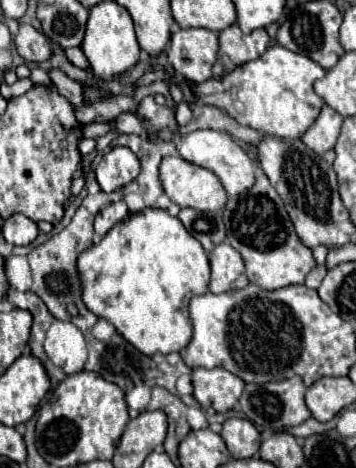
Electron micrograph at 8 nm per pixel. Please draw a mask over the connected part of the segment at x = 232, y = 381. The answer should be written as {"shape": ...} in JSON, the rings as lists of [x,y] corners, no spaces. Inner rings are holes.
{"shape":[[[199,367],[193,369],[193,387],[195,387],[193,395],[203,409],[213,407],[215,411],[223,413],[235,407],[243,393],[245,383],[223,367],[215,369]]]}

